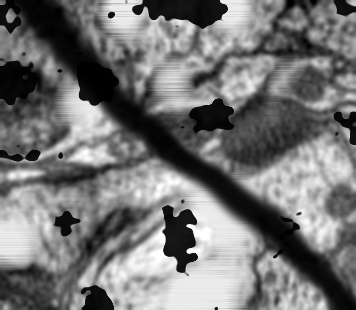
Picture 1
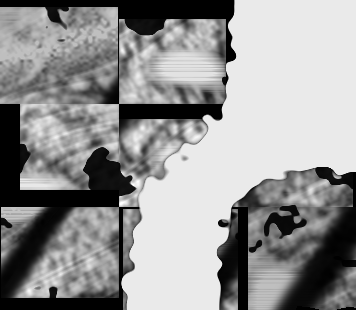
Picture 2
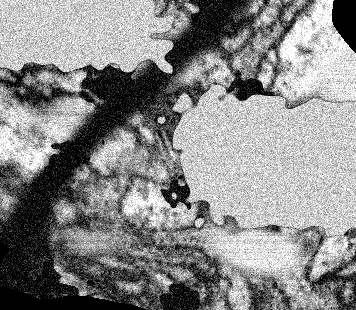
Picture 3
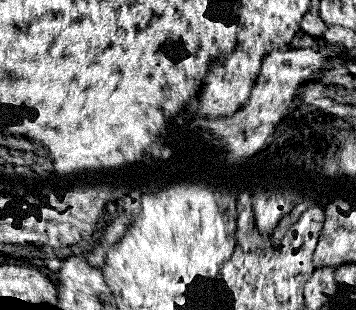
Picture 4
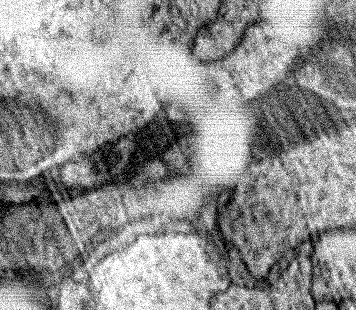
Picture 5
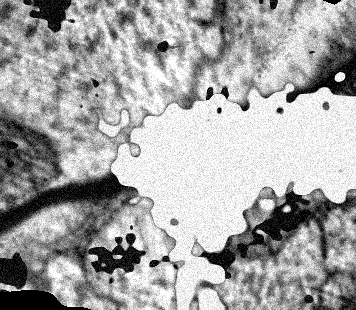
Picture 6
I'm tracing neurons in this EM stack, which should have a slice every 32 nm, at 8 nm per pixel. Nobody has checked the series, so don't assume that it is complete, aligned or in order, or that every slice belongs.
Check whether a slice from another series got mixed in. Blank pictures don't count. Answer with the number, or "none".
3

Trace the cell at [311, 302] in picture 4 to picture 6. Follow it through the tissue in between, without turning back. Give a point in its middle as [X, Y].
[335, 294]

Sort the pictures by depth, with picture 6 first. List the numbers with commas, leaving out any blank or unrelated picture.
6, 4, 5, 2, 1

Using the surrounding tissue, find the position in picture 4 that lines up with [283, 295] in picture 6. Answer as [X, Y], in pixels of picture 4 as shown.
[273, 292]

